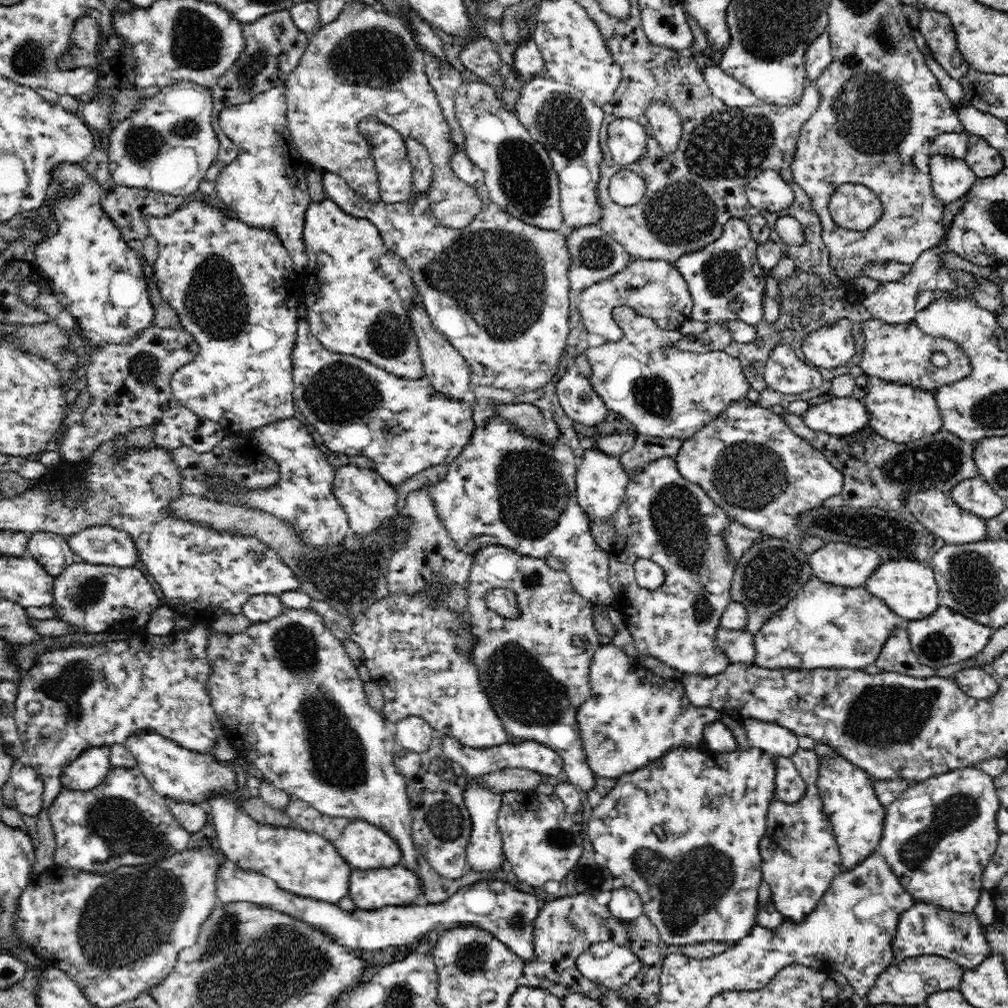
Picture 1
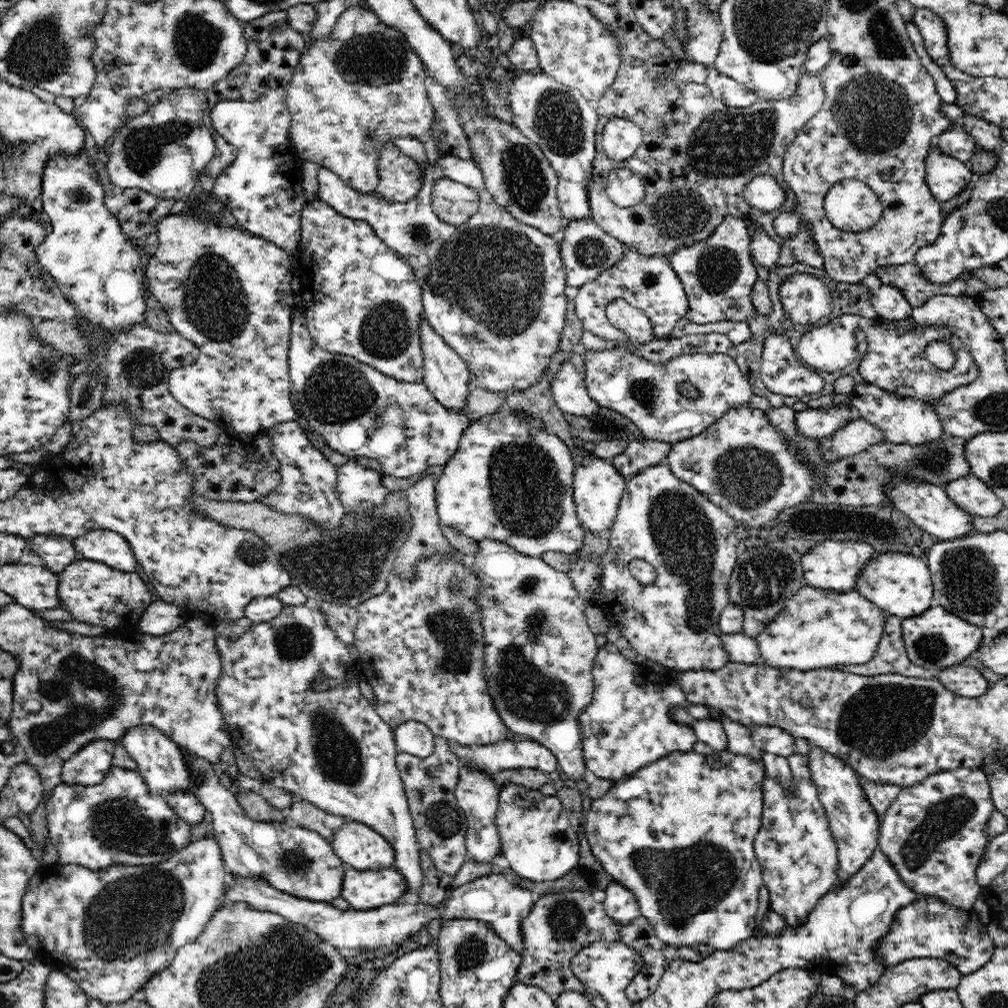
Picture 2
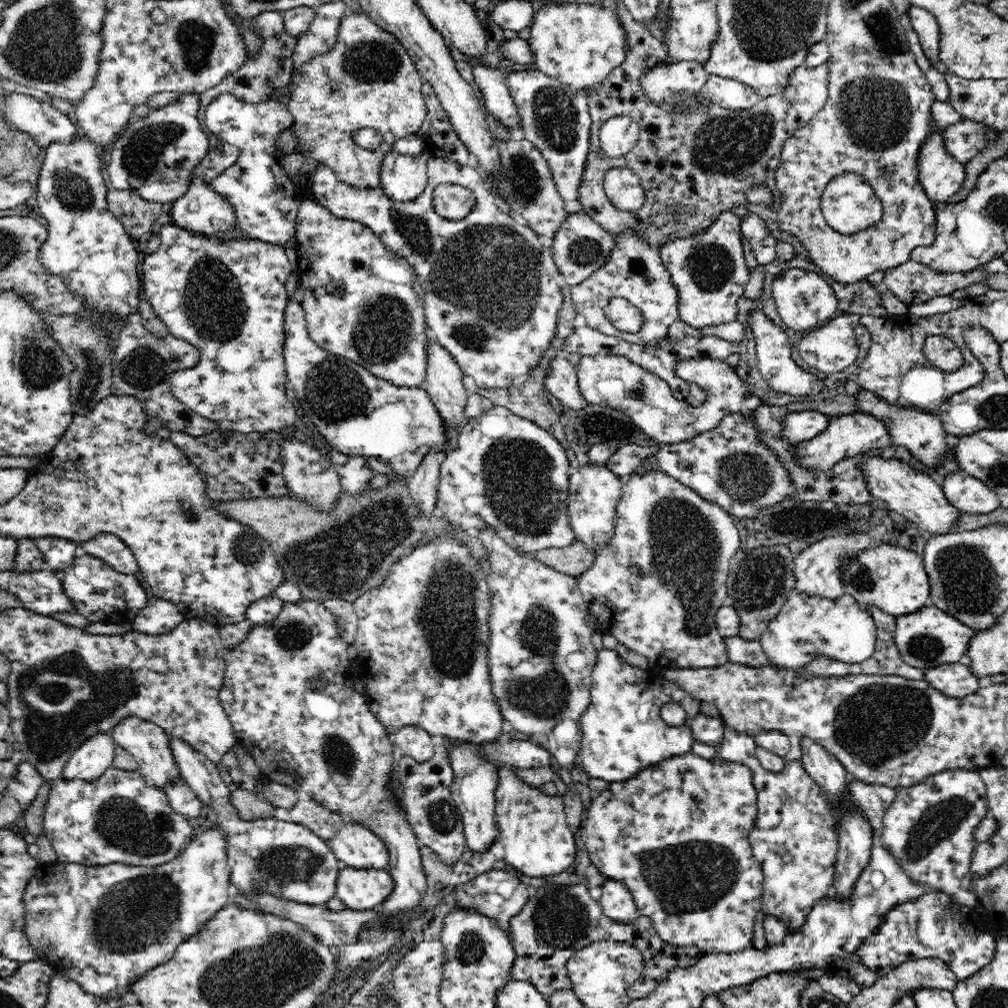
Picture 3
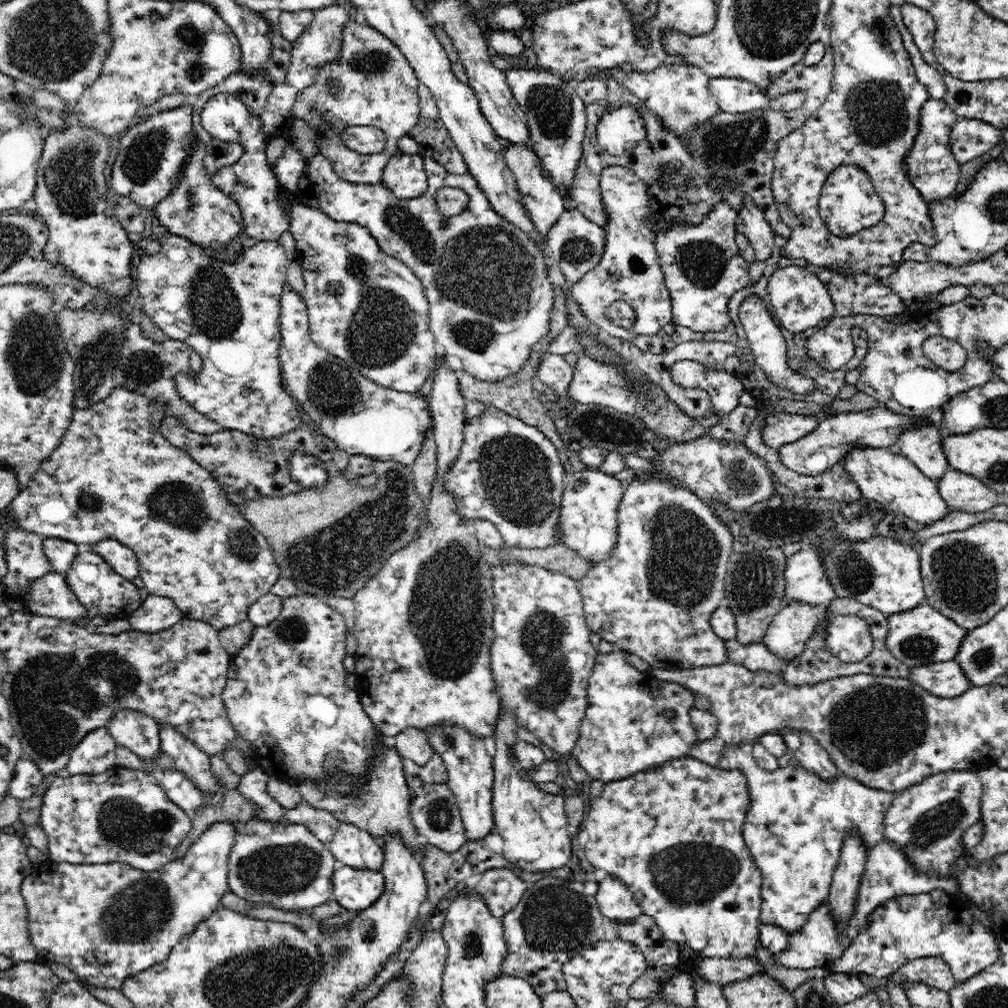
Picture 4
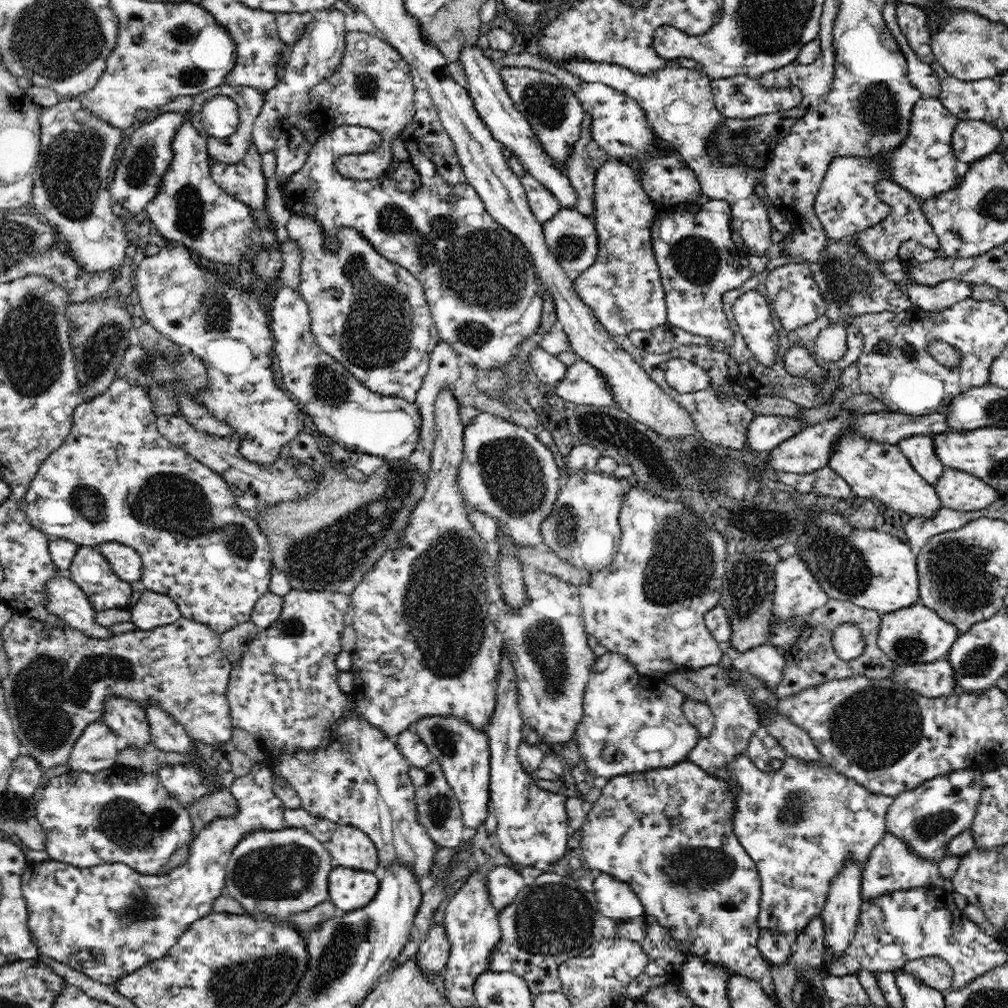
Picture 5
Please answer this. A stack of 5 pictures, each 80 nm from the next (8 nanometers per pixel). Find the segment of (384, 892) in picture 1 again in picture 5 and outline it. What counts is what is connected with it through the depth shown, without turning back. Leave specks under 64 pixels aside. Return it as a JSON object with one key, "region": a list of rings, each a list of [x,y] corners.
{"region":[[[334,867],[329,874],[329,896],[341,911],[350,912],[369,904],[380,886],[378,873]]]}

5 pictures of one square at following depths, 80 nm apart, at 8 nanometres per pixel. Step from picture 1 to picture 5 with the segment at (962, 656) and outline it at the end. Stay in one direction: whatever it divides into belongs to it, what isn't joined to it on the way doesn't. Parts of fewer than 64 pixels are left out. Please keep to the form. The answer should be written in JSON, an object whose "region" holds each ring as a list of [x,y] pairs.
{"region":[[[918,602],[908,609],[900,609],[894,613],[881,614],[877,645],[895,664],[910,666],[946,660],[954,642],[962,632],[953,623],[945,619],[926,606]]]}

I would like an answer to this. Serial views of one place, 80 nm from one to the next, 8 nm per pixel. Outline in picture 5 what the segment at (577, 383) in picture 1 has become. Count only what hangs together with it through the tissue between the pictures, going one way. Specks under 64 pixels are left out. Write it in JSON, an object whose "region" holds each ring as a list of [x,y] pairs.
{"region":[[[542,347],[533,348],[529,352],[529,365],[538,380],[550,387],[564,380],[568,368],[557,356],[546,352]]]}

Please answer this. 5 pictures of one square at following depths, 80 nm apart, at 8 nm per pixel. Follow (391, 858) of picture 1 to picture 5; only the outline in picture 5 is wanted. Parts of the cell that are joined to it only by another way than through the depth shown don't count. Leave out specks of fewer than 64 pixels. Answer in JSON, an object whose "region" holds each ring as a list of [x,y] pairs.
{"region":[[[338,825],[330,840],[324,844],[334,867],[379,872],[381,858],[377,844],[365,831],[352,825]]]}

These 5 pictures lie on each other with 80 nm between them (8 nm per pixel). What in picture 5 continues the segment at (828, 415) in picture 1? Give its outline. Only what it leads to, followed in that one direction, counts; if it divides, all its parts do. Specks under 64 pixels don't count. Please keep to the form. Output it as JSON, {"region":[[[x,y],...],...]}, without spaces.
{"region":[[[756,415],[748,424],[745,444],[751,446],[759,456],[765,455],[802,429],[802,423],[796,417]]]}

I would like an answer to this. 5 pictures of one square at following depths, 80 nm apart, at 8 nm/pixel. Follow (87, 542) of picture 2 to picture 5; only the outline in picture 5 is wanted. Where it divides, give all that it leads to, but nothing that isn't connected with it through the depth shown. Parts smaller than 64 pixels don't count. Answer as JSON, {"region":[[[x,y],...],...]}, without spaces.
{"region":[[[102,542],[95,548],[106,557],[112,570],[123,581],[131,583],[141,580],[142,559],[134,548],[119,542]]]}

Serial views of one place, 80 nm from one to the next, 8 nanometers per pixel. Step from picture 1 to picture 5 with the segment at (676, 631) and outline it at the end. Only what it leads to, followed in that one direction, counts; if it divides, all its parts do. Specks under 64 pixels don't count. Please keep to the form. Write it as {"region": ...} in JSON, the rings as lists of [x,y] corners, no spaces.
{"region":[[[635,484],[622,502],[619,513],[621,534],[619,548],[606,568],[589,574],[589,583],[578,586],[585,629],[607,652],[624,655],[640,673],[680,672],[718,665],[727,660],[718,647],[720,642],[705,625],[705,614],[721,600],[721,590],[728,552],[724,535],[702,526],[702,522],[680,502],[670,504],[664,496]]]}

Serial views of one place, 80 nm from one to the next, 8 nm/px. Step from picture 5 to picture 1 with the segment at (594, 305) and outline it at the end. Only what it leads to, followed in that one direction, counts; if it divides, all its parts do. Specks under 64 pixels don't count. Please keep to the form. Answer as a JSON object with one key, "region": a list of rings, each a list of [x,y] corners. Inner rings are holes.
{"region":[[[620,169],[609,180],[608,187],[611,199],[620,206],[634,206],[646,194],[643,178],[628,169]],[[634,258],[621,273],[608,281],[582,289],[578,298],[575,298],[574,305],[586,330],[602,336],[607,342],[618,342],[623,337],[623,330],[614,319],[615,309],[632,309],[640,317],[650,318],[666,330],[677,330],[691,319],[694,308],[689,285],[674,265],[666,261],[638,261]]]}

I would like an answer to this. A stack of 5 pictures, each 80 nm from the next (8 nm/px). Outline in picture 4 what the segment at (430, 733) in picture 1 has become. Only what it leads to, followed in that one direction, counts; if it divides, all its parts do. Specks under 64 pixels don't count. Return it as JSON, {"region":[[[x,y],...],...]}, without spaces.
{"region":[[[413,727],[406,728],[396,736],[396,749],[403,759],[412,760],[418,766],[426,765],[434,754],[426,732]]]}

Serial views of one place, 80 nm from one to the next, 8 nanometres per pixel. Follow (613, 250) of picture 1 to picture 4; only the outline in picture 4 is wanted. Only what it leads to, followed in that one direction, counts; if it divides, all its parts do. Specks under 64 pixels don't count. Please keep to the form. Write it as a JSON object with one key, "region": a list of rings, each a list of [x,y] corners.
{"region":[[[576,208],[566,209],[556,224],[546,235],[548,243],[549,259],[558,264],[558,268],[570,284],[581,281],[584,274],[600,264],[602,254],[606,250],[606,232],[595,222],[586,218],[582,211]]]}

